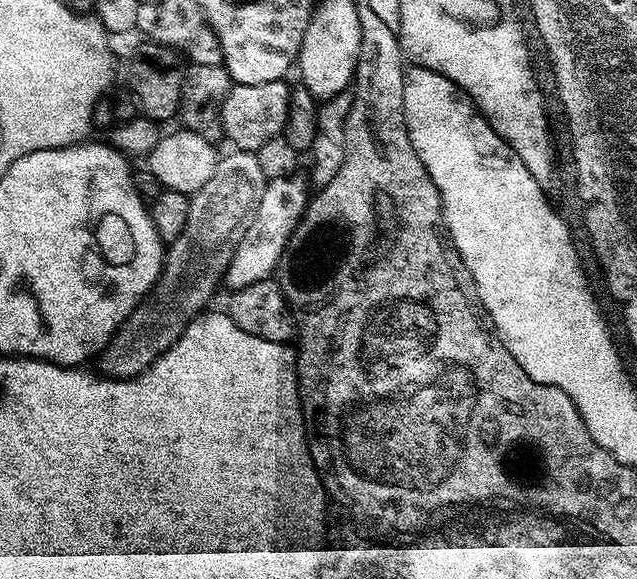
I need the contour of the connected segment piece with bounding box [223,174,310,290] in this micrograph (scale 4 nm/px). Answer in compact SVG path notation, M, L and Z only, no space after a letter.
M296 174L273 176L265 183L252 215L248 217L235 241L228 271L223 278L223 283L229 284L229 289L235 290L259 280L269 279L275 273L282 258L282 250L286 250L286 242L309 207L310 192L307 192L304 186L306 187L305 181L300 181Z

